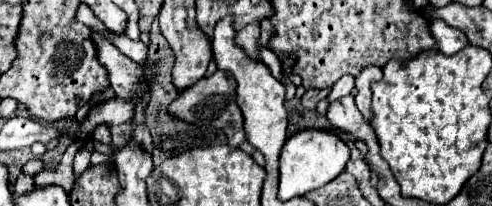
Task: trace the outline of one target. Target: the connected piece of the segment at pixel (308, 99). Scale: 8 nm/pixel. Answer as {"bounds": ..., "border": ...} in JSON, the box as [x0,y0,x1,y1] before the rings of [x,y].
{"bounds":[300,90,328,110],"border":[[[306,90],[306,94],[300,98],[300,102],[302,102],[302,106],[306,110],[314,110],[316,104],[320,100],[324,100],[326,96],[328,96],[328,90]]]}

